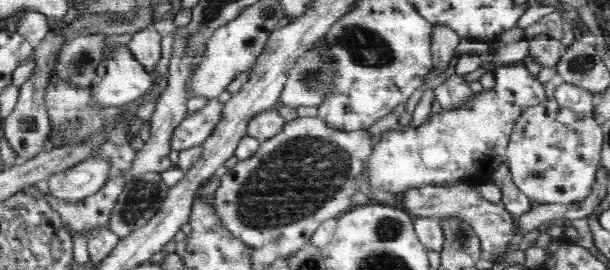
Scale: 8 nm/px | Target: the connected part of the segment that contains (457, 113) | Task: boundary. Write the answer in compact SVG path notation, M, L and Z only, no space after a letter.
M525 59L501 66L493 74L495 87L477 93L465 107L432 113L415 129L385 130L368 159L369 187L397 195L465 177L479 184L490 181L492 173L507 161L506 147L516 119L526 107L539 105L548 98L543 83L531 74Z

